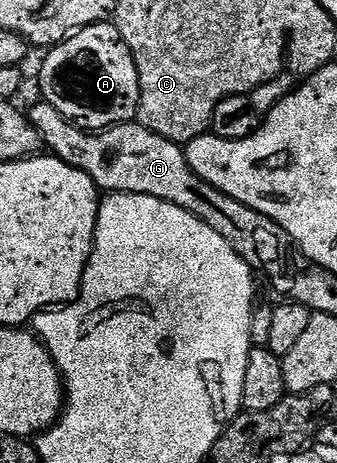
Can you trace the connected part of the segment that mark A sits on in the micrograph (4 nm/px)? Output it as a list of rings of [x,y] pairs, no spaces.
[[[115,23],[91,24],[72,33],[67,40],[47,49],[44,65],[40,68],[40,92],[43,103],[54,106],[62,118],[77,124],[85,132],[102,132],[115,124],[131,124],[140,111],[140,83],[138,66],[117,30]]]

